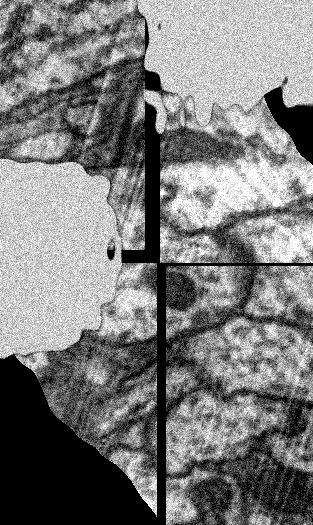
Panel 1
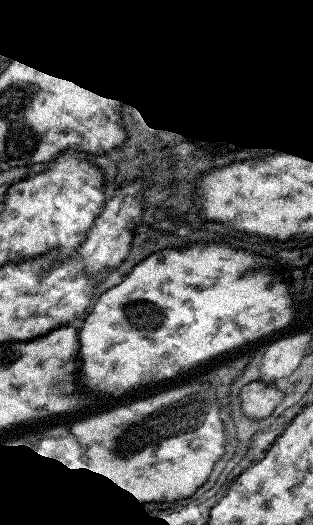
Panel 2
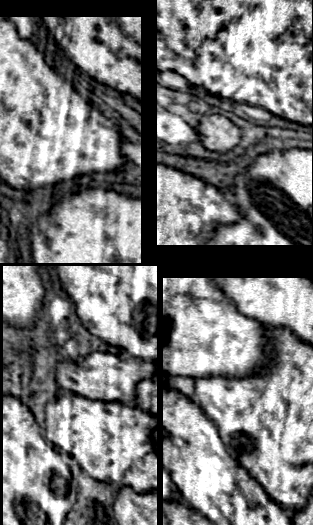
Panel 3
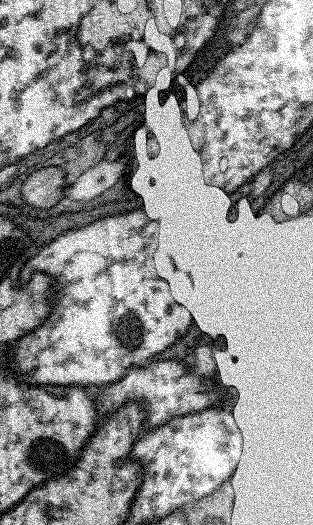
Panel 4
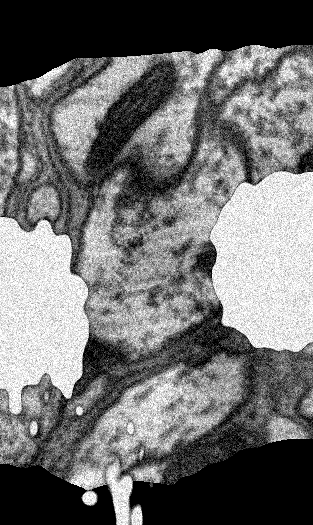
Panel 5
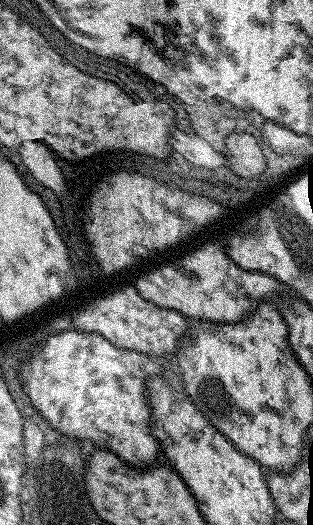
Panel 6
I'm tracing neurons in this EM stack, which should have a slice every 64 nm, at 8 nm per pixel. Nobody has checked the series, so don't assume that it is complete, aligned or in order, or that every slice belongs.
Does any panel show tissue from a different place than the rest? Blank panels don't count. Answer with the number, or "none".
none

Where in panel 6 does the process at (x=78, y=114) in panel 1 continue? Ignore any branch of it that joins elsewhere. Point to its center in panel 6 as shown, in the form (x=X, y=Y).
(x=246, y=159)

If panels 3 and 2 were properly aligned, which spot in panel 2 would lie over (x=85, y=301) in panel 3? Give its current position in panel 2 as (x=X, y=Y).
(x=176, y=266)

